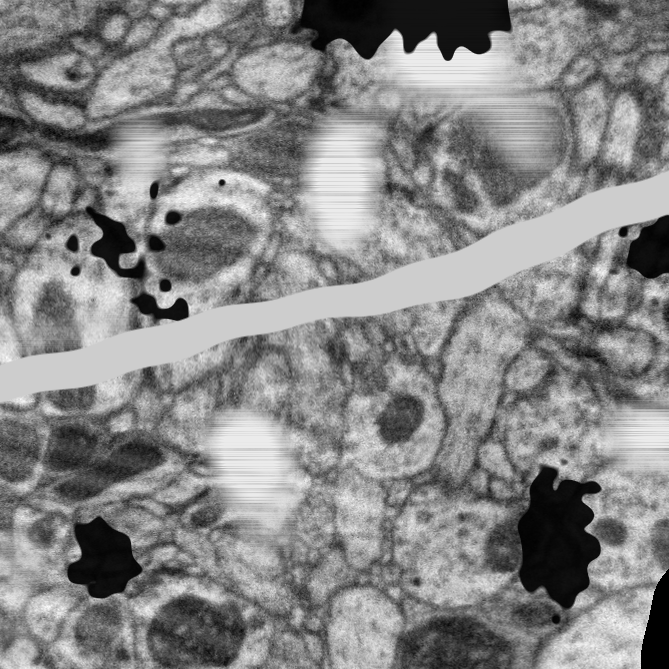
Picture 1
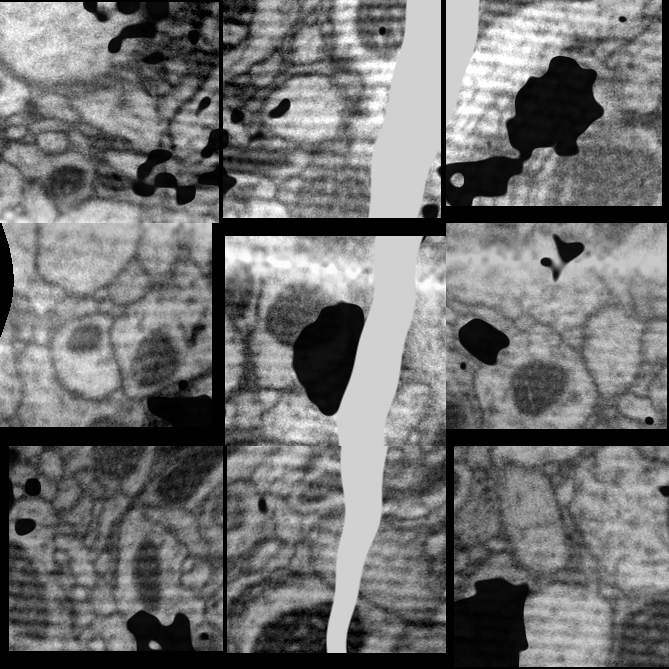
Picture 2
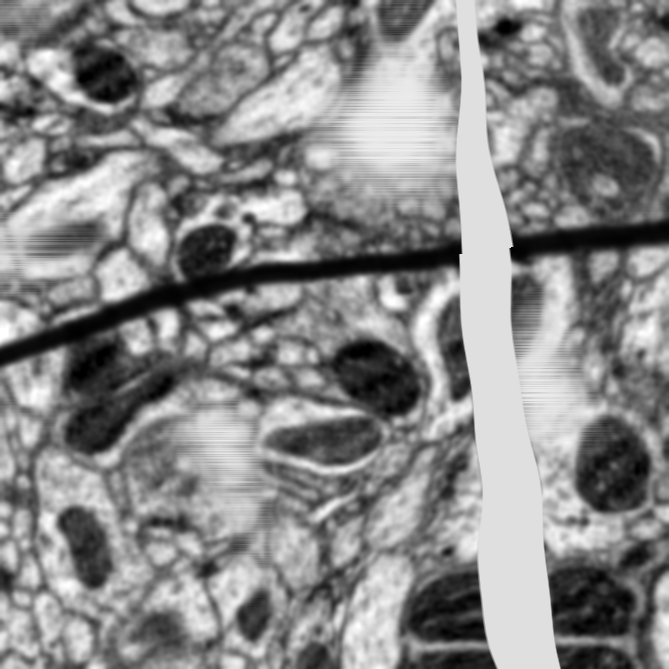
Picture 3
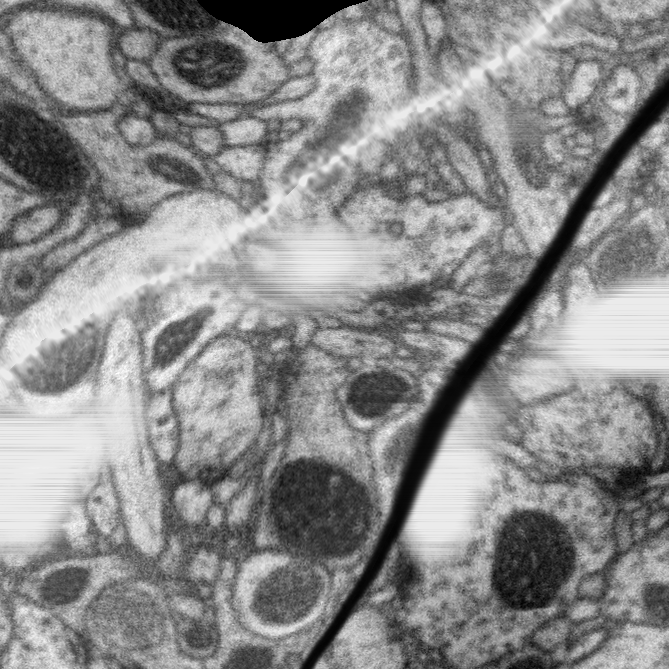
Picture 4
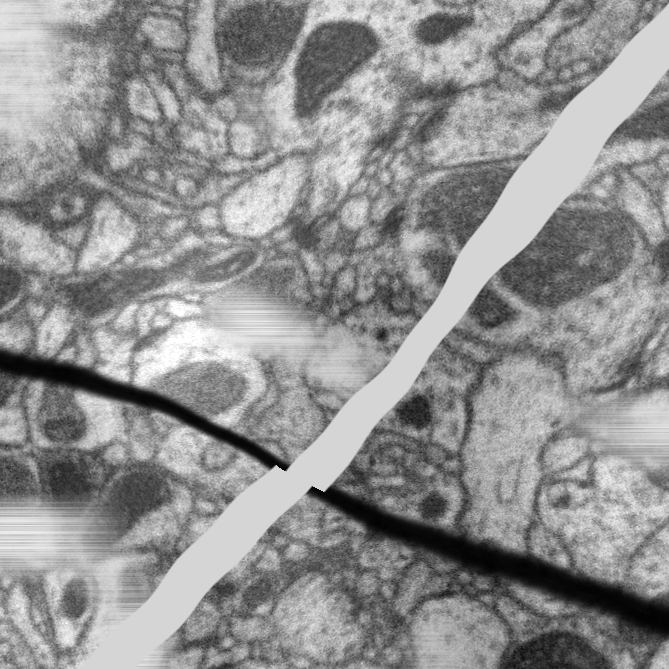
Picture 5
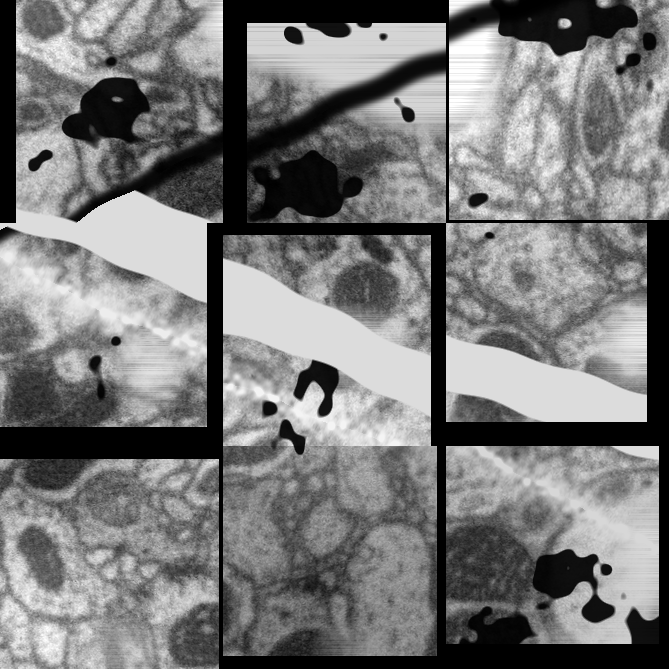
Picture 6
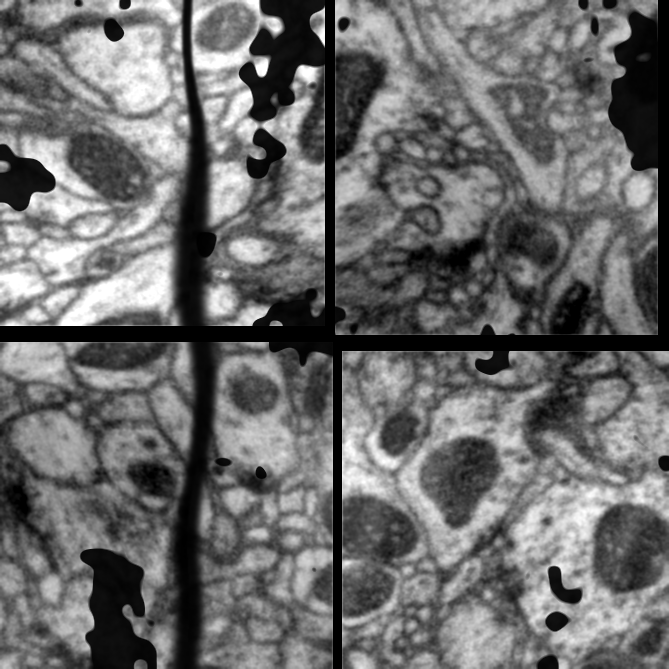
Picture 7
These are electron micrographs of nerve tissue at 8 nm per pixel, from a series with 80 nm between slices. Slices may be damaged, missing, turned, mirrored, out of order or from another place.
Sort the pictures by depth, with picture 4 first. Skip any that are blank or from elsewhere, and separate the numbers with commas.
4, 7, 3, 6, 2, 1, 5

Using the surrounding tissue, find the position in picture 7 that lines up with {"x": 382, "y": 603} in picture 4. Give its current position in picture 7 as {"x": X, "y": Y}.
{"x": 484, "y": 604}

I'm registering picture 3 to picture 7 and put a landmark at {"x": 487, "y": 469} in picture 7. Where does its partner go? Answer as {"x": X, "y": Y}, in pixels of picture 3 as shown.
{"x": 527, "y": 323}

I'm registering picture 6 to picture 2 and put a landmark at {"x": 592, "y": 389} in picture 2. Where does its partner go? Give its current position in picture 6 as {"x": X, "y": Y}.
{"x": 422, "y": 305}

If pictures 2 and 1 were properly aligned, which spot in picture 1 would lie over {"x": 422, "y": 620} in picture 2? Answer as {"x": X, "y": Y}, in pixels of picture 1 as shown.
{"x": 277, "y": 620}

